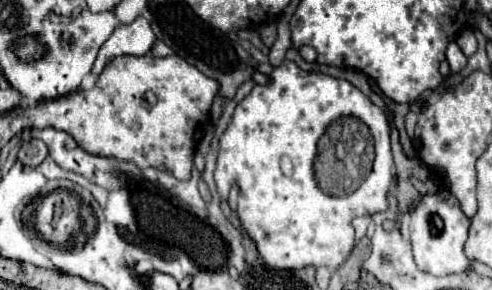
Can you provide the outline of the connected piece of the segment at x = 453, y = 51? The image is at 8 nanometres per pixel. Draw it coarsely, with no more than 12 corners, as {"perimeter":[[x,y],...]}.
{"perimeter":[[454,41],[448,45],[446,59],[450,75],[460,73],[468,57]]}

